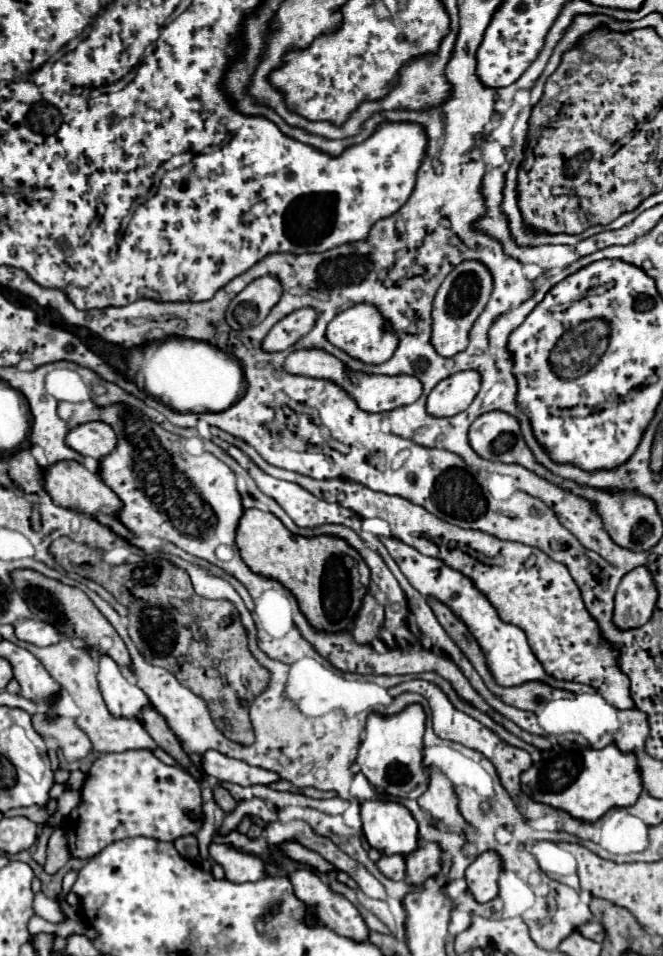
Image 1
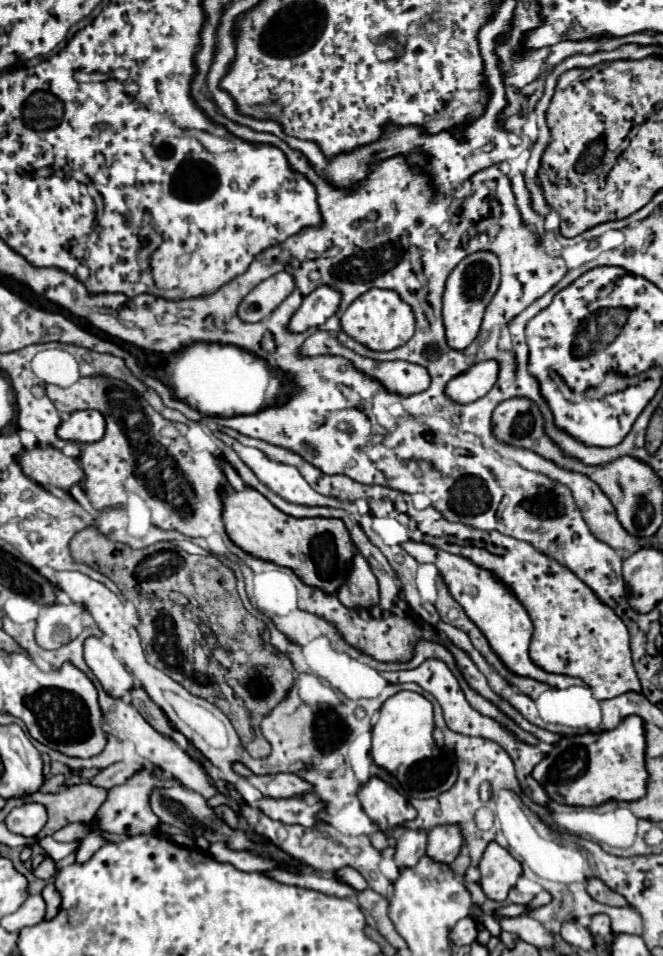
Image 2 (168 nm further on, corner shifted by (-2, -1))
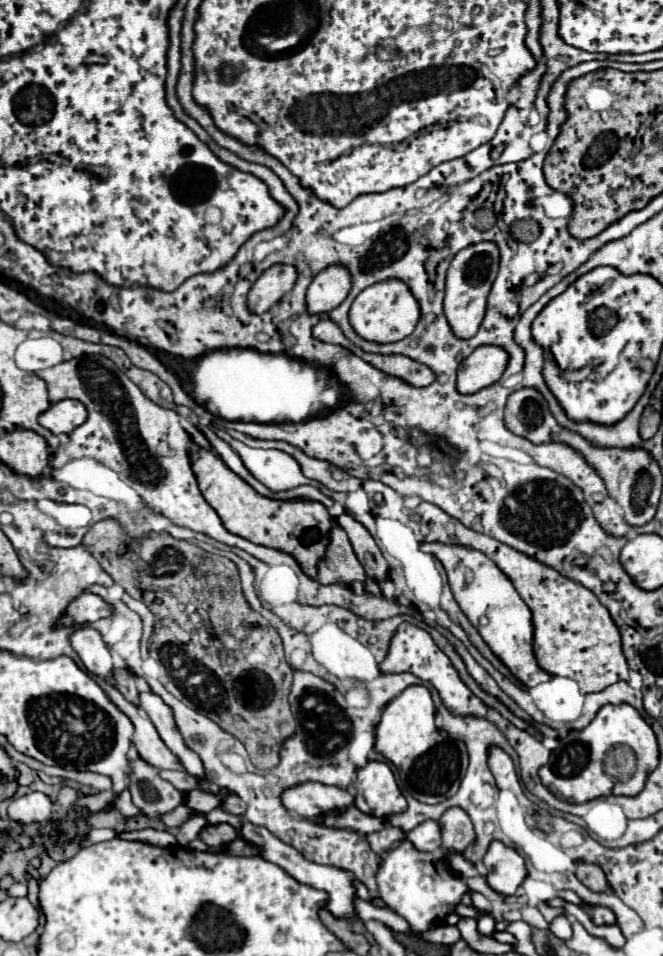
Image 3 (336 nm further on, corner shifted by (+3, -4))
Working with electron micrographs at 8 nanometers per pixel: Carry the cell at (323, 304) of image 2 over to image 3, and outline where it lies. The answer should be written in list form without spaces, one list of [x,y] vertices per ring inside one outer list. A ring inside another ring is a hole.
[[[330,264],[326,270],[318,272],[308,286],[306,294],[306,304],[312,314],[326,314],[334,310],[350,292],[352,282],[350,282],[350,272],[346,266]]]

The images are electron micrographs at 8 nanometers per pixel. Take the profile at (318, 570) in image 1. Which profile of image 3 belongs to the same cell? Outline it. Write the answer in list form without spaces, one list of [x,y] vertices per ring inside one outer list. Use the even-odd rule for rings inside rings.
[[[198,448],[196,450],[196,458],[192,458],[192,470],[198,478],[198,484],[200,484],[200,492],[202,496],[206,498],[206,502],[218,512],[218,516],[222,518],[222,524],[228,532],[232,534],[238,534],[242,538],[248,538],[256,544],[262,544],[262,546],[270,546],[270,548],[276,548],[276,550],[282,550],[282,552],[288,552],[292,554],[300,566],[304,568],[304,572],[310,576],[310,578],[316,578],[316,566],[318,566],[318,560],[324,556],[326,552],[326,546],[328,546],[328,532],[334,524],[332,516],[328,514],[328,510],[320,504],[320,502],[314,502],[314,500],[270,500],[262,494],[258,494],[248,482],[244,482],[238,474],[234,474],[222,460],[216,452],[212,450],[204,450],[204,448]]]

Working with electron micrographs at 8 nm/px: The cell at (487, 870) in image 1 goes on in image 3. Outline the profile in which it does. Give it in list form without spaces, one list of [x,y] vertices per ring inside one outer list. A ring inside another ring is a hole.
[[[498,840],[490,844],[484,856],[484,866],[490,870],[488,884],[504,896],[514,894],[526,878],[524,858],[514,848],[508,848]]]

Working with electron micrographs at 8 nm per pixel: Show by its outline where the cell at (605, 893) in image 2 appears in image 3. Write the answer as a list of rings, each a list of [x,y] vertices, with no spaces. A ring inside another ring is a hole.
[[[582,860],[576,862],[576,876],[580,878],[580,882],[584,882],[594,892],[604,892],[608,888],[608,882],[606,882],[602,868],[596,864],[588,864]]]

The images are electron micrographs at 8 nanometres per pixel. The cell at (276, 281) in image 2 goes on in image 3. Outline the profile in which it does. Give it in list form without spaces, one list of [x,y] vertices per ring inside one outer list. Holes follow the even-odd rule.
[[[274,264],[270,266],[250,288],[248,292],[248,308],[252,314],[262,314],[270,306],[274,306],[286,292],[292,290],[298,274],[290,264]]]

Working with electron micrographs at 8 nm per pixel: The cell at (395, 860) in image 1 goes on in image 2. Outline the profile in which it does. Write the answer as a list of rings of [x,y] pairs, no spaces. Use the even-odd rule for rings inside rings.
[[[405,829],[397,839],[393,861],[397,863],[397,867],[415,867],[415,863],[419,863],[419,859],[425,855],[425,847],[427,847],[425,831]]]

